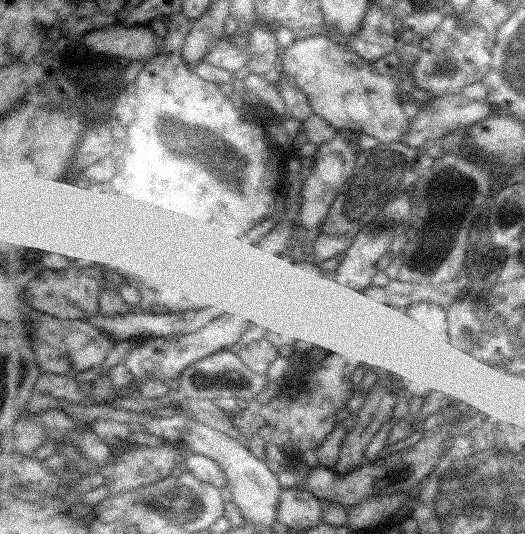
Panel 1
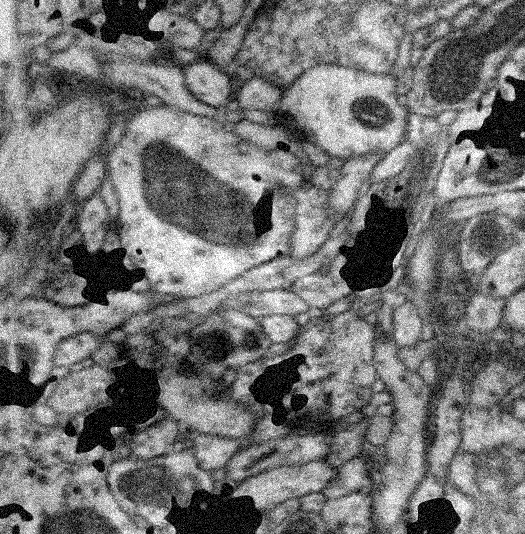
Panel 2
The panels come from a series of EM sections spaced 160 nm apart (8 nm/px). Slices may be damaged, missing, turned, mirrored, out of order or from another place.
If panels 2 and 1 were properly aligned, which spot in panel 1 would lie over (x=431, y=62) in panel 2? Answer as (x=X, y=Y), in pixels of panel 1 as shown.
(x=428, y=40)

